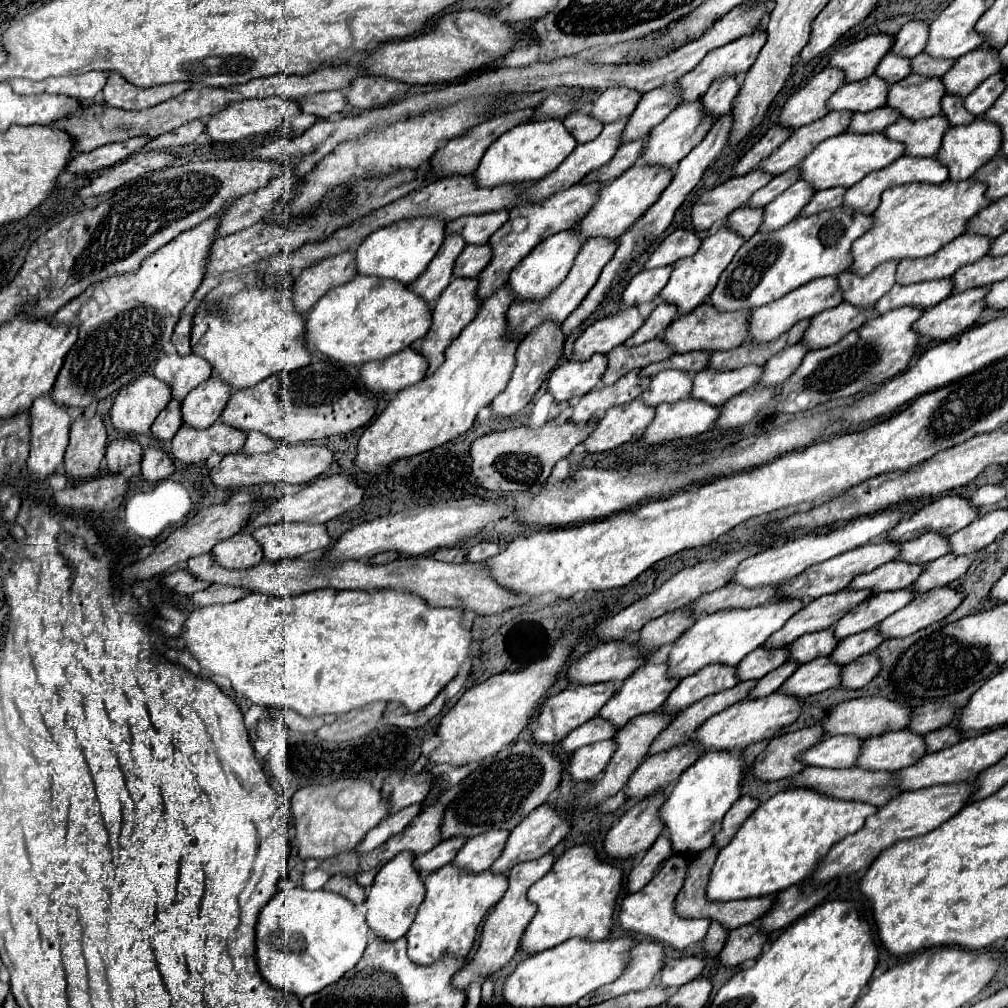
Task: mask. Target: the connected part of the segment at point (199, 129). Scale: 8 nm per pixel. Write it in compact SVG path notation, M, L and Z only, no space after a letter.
M191 120L191 124L183 124L171 132L167 132L165 136L153 138L145 146L145 150L163 150L163 148L173 148L173 146L183 146L183 144L193 142L203 132L205 132L205 122L203 120Z

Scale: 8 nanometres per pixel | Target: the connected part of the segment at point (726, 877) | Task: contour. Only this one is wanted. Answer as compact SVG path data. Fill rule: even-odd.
M791 788L775 794L767 802L763 802L739 828L735 838L719 850L719 856L715 860L715 866L709 876L707 884L707 900L711 902L727 902L727 900L743 900L743 898L761 898L769 894L777 894L783 888L789 888L793 884L799 884L805 880L817 862L829 852L829 848L843 840L847 834L855 834L863 828L865 818L869 814L875 814L877 808L865 802L843 802L843 800L831 800L823 794L817 794L813 790L803 788Z

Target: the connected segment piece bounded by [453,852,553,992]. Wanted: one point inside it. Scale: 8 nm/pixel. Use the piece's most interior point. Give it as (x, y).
(503, 928)

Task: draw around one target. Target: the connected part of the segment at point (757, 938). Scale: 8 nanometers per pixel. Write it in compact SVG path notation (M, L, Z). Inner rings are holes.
M741 926L729 932L729 938L719 954L719 962L723 966L739 966L745 960L757 958L765 944L767 936L757 930L757 926Z

